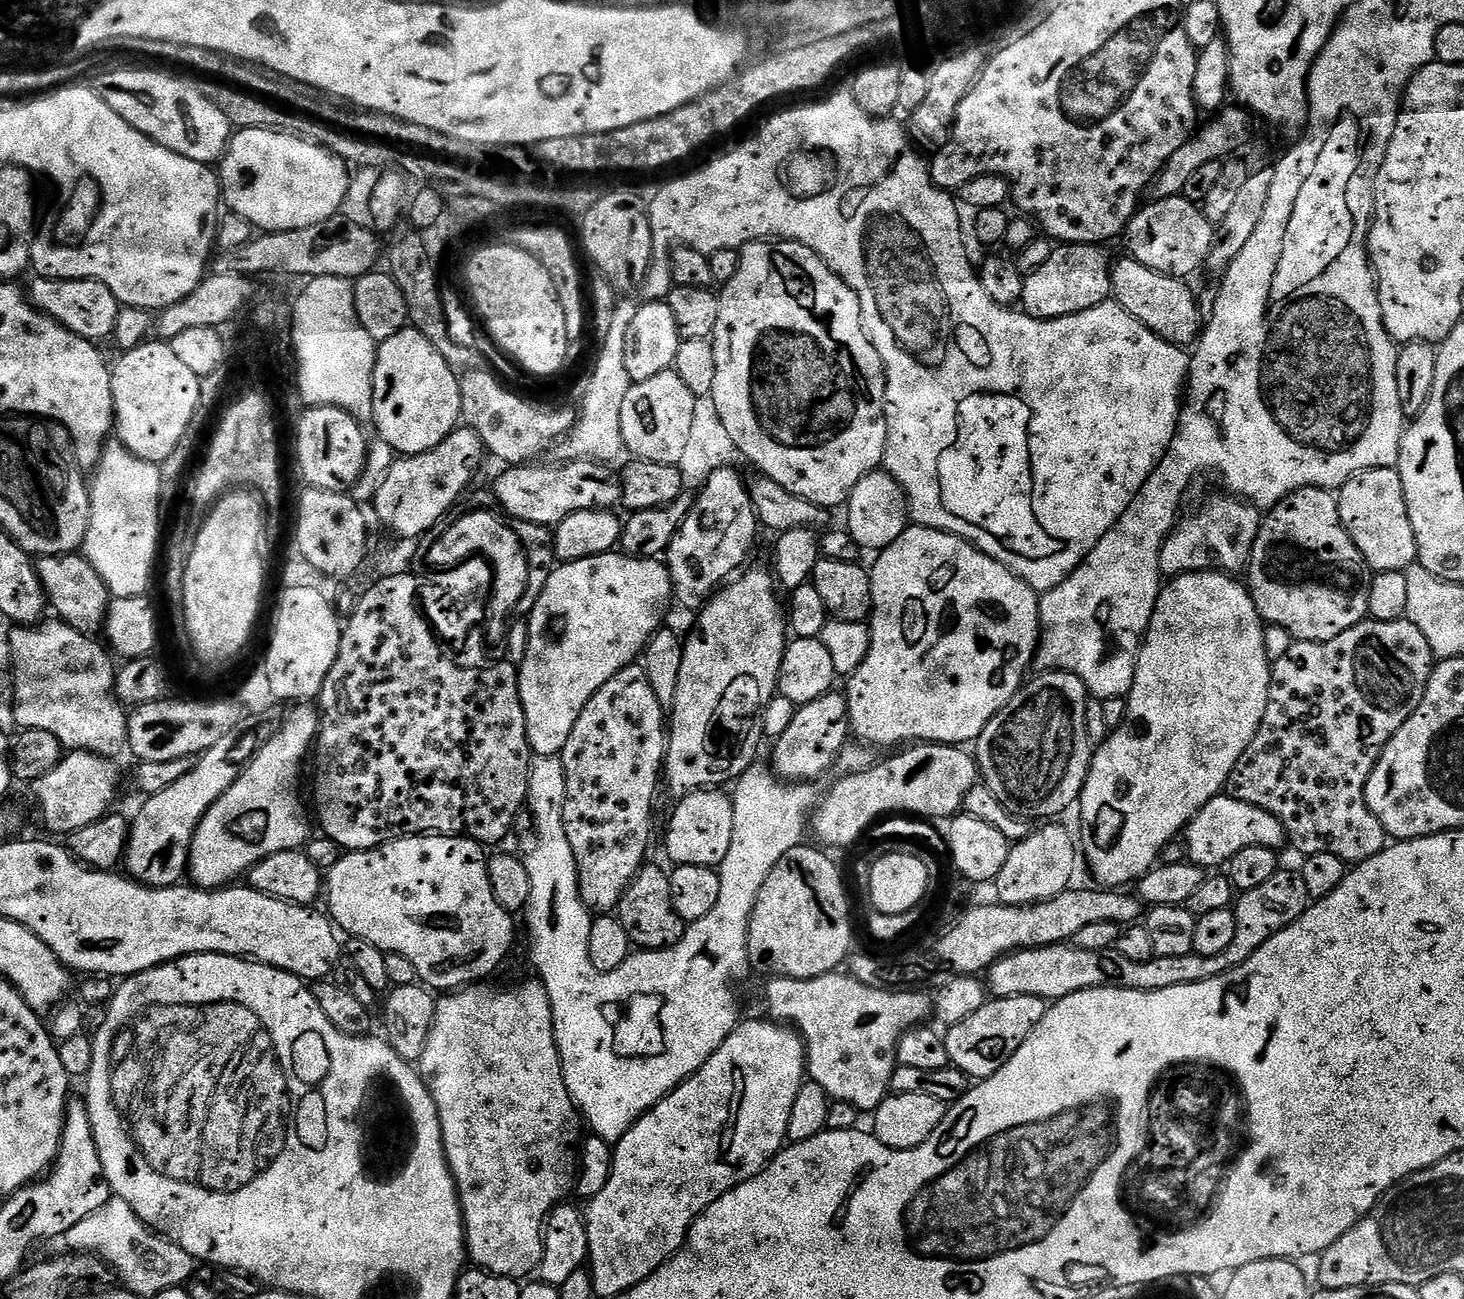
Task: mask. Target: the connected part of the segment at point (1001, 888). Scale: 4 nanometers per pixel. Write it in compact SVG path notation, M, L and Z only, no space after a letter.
M1048 822L1045 828L1029 831L1025 840L1015 841L1008 849L1006 866L996 876L994 887L996 887L995 899L1003 905L1010 907L1026 907L1038 903L1044 903L1047 900L1058 897L1058 895L1067 891L1073 883L1072 875L1076 872L1076 852L1078 856L1078 844L1072 836L1063 828L1060 822Z

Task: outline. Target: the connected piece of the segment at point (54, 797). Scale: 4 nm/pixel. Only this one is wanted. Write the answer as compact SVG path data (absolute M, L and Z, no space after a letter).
M73 752L61 755L58 766L50 774L42 774L32 785L36 804L40 807L40 820L44 828L56 838L66 838L70 833L98 822L113 811L116 791L120 788L120 768L115 759L96 756L93 752Z

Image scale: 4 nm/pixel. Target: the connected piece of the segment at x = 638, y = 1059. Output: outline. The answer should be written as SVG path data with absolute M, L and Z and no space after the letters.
M533 755L532 764L528 767L528 798L526 801L527 811L532 811L532 816L536 819L536 849L532 852L532 857L527 857L528 873L530 874L530 898L526 909L528 916L528 948L532 951L532 964L536 967L535 975L541 984L544 985L546 994L550 998L552 1007L552 1017L554 1018L554 1034L556 1035L556 1045L560 1055L560 1065L562 1074L566 1082L566 1090L572 1095L572 1101L576 1103L577 1109L582 1117L583 1123L588 1124L591 1135L602 1138L609 1146L615 1146L629 1130L638 1123L654 1105L666 1098L677 1086L684 1080L689 1080L696 1071L707 1062L707 1060L716 1053L718 1046L726 1042L726 1038L735 1030L738 1017L736 1017L736 992L732 987L736 980L740 980L744 975L749 975L750 965L748 962L748 923L750 914L756 905L758 894L770 878L770 870L778 866L780 859L785 856L792 848L801 843L800 840L810 828L810 813L817 807L818 792L816 792L811 783L794 782L786 783L778 779L771 767L762 766L763 763L757 762L752 767L747 768L742 773L739 780L735 781L731 789L732 809L734 810L734 830L730 834L730 846L726 854L718 865L720 881L718 882L718 903L714 910L706 914L706 918L698 918L691 921L685 927L684 936L673 948L661 948L658 952L649 952L647 950L633 951L622 966L613 972L599 972L590 966L590 950L588 949L588 939L590 938L590 926L594 919L593 913L589 912L587 906L582 902L580 891L578 890L578 870L574 862L574 850L570 850L570 841L566 839L566 830L564 829L564 807L566 806L566 766L560 761L559 756L538 756Z

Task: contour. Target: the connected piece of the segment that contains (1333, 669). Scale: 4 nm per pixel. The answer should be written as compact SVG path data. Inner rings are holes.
M1365 618L1363 622L1356 624L1350 630L1338 634L1338 638L1330 638L1326 642L1297 640L1289 645L1289 648L1280 657L1275 657L1272 666L1272 681L1266 702L1266 714L1250 742L1250 746L1246 746L1246 750L1242 750L1242 758L1238 758L1238 766L1234 766L1234 770L1230 774L1226 792L1238 802L1246 802L1250 806L1258 806L1262 810L1274 814L1274 818L1278 818L1278 822L1282 822L1287 843L1293 844L1300 851L1301 857L1314 854L1334 854L1334 858L1342 858L1345 864L1355 866L1374 858L1374 854L1378 854L1386 846L1386 833L1382 822L1378 822L1378 818L1374 818L1370 806L1366 806L1366 782L1384 747L1394 738L1396 732L1401 731L1407 725L1414 710L1418 710L1418 706L1426 694L1428 679L1434 667L1430 642L1426 642L1422 630L1418 630L1418 626L1411 624L1407 618L1394 622L1378 622L1371 618Z

